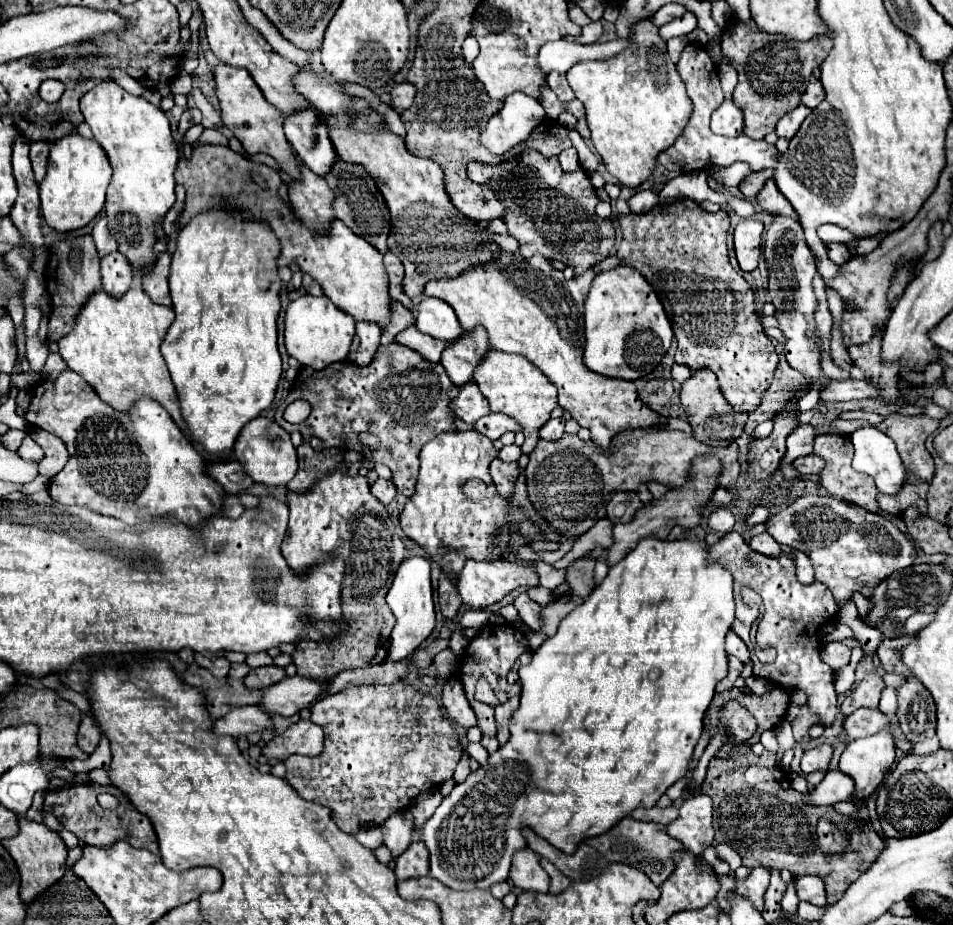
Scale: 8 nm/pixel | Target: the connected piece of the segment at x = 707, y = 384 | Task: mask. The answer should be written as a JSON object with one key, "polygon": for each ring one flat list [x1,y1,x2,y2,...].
{"polygon":[[692,369,690,379,686,379,682,383,680,389,680,403,684,407,684,411,688,413,688,421,694,429,694,437,698,441,710,441,710,439,722,439,722,441,734,441,740,437,746,421,748,421,748,413,740,413,734,411,730,407,730,403,722,397,720,389,718,389,718,381,716,375,710,369]]}

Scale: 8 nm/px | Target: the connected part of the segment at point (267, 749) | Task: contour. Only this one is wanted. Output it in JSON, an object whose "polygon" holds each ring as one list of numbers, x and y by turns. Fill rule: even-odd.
{"polygon":[[300,719,298,723,290,725,282,735,274,735,274,739,262,747,262,753,268,759,276,757,280,761,284,761,292,753,314,757,322,751,322,743,324,731,312,721]]}

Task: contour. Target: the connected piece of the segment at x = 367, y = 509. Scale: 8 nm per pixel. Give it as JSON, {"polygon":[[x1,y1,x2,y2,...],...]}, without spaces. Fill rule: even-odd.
{"polygon":[[342,461,338,471,324,475,310,487,310,491,288,491,290,523,282,541,282,555,288,565,302,573,306,567,326,559,328,555,340,555,346,561,346,575,342,581,342,611,350,621,350,627,334,641,324,643,300,641,292,655,300,677,330,681,336,673,346,669,366,669,386,661,388,639,394,627,394,615,384,597,392,585,394,573,406,555,406,547,396,533,396,527,386,507,370,495,368,479,362,475,350,475,350,467]]}

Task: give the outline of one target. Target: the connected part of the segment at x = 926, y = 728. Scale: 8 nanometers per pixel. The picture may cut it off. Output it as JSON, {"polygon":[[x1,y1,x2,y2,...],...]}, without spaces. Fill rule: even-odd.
{"polygon":[[914,677,898,689,898,721,910,743,920,743,936,733,936,707,928,689]]}

